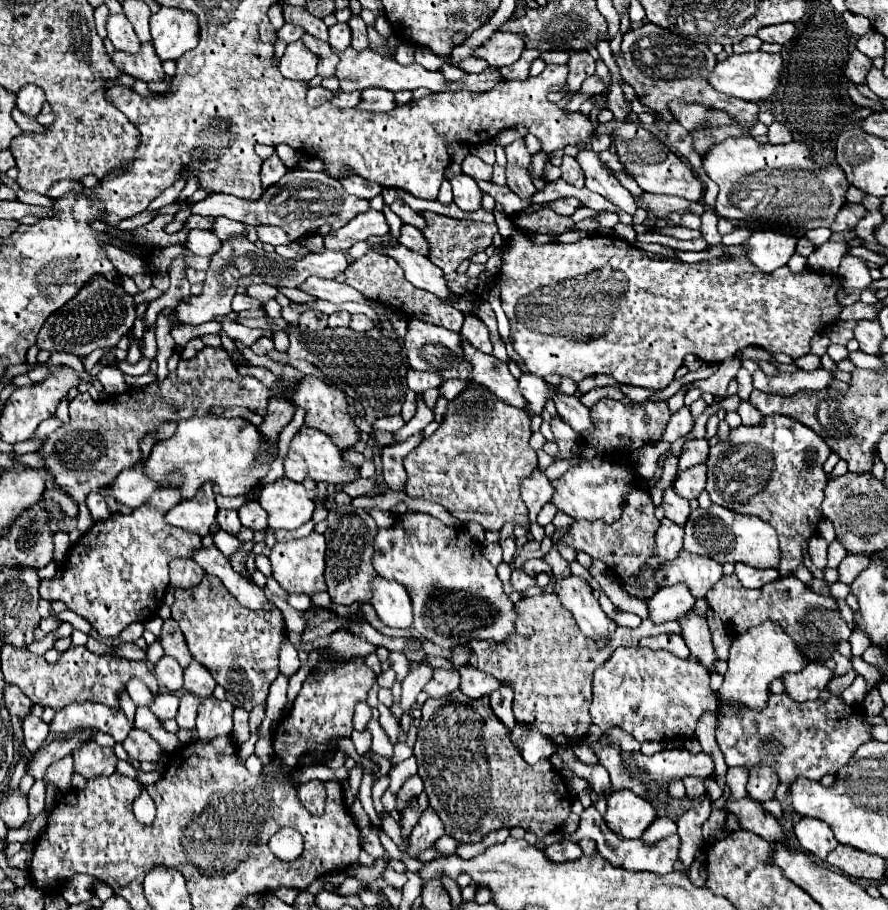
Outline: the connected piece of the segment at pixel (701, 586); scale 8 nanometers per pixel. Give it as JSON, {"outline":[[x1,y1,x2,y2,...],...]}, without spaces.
{"outline":[[684,549,678,553,674,561,666,561,654,571,654,581,658,587,668,587,684,581,696,597,704,597,706,591,720,579,722,565,718,565,710,557,692,555]]}

